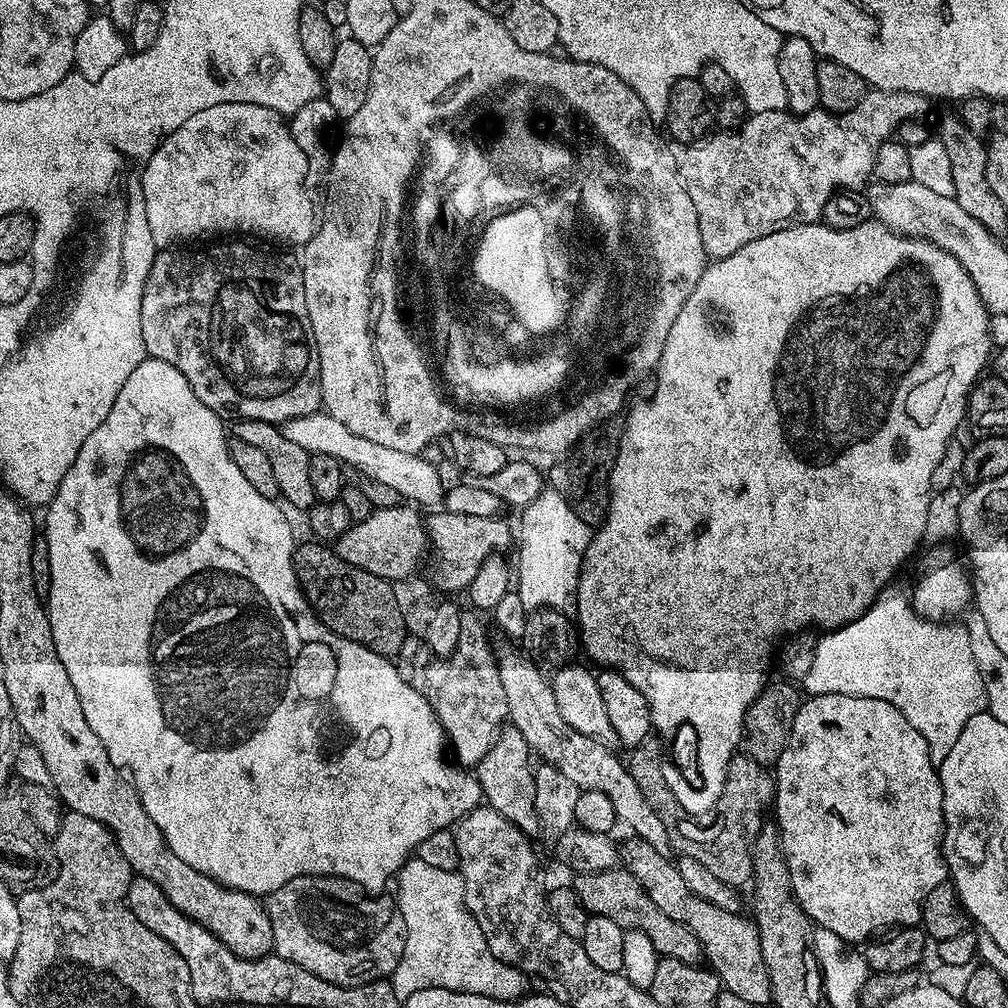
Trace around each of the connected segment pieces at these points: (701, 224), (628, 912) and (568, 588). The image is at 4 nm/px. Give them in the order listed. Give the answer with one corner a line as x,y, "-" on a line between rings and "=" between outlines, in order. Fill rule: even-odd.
879,90
865,91
862,102
854,110
845,112
826,112
823,108
817,106
812,112
803,114
793,114
783,108
778,110
762,110
753,112
745,119
744,123
735,130
720,130
715,134
709,134
695,144
685,147
678,160
678,171
680,181
684,183
686,194
694,202
694,210
698,210
698,230
702,234
702,246
706,254
712,260
725,260
734,250
742,250
742,246
750,246
750,242
758,242
758,238
766,238
766,234
774,234
778,230
786,230
793,224
814,224
824,215
826,202
837,190
860,190
869,183
872,176
872,167
878,146
883,140
889,139
895,133
896,128
903,120
915,120
917,118
927,117
929,97
913,92
882,92
=
617,866
605,872
580,874
575,879
574,887
578,898
591,915
614,918
618,926
646,934
646,938
654,942
654,950
662,958
669,956
687,964
701,963
702,953
698,938
694,938
692,931
682,922
674,922
674,918
666,918
666,914
662,914
662,910
658,910
658,906
650,902
638,878
634,878
634,874
630,874
627,868
=
551,486
545,487
534,502
523,509
520,516
520,532
518,528
518,548
520,544
520,561
514,564
514,590
518,598
522,598
522,606
530,613
542,608
555,608
557,612
568,612
576,602
576,587
580,577
580,567
584,561
586,550
592,541
593,529
558,494

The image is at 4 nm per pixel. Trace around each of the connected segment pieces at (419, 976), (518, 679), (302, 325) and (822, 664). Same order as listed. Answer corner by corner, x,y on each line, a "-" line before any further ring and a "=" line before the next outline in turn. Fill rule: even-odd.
409,858
396,873
395,884
394,899
408,931
404,953
390,977
394,994
401,1002
427,988
482,994
499,1000
524,997
530,988
528,977
490,954
486,934
482,934
464,901
464,879
459,871
438,870
419,858
=
504,642
508,644
496,644
494,651
496,653
496,665
498,674
502,678
502,691
506,693
506,702
508,703
508,720
511,727
526,738
529,749
536,752
541,757
543,763
554,766
574,782
581,792
586,790
599,790
601,794
606,794
610,802
614,802
617,821
621,825
632,828
633,837
650,842
654,850
665,854
673,851
672,841
668,838
666,826
654,814
650,802
646,802
646,794
638,790
638,782
630,778
628,773
628,764
620,761
613,749
608,748
602,742
594,738
586,738
586,734
578,734
566,718
558,710
558,702
554,698
554,687
542,673
536,669
536,664
531,655
519,652
515,648
515,643
=
216,244
213,248
196,248
193,252
179,252
179,247
159,249
154,258
154,262
150,266
150,274
146,278
146,286
142,290
142,342
144,343
145,353
153,360
161,360
170,366
174,366
174,370
178,370
178,374
182,374
182,378
186,378
186,382
190,382
190,390
194,390
194,394
198,398
198,402
202,402
206,406
210,406
210,410
214,410
218,414
224,414
224,411
237,412
235,415
241,420
261,420
262,422
270,422
271,424
281,426
290,419
296,419
299,416
310,415
312,412
321,411
321,395
319,391
304,392
307,388
315,389
320,383
320,363
318,362
318,350
316,349
316,339
312,334
310,326
310,314
306,314
306,290
304,289
304,269
299,263
296,264
292,260
287,260
284,256
275,256
272,252
259,252
256,248
251,248
248,244
=
892,591
881,592
880,597
858,619
843,624
841,628
825,631
821,635
824,637
815,641
814,658
810,662
810,670
806,670
802,688
808,696
833,692
890,702
890,706
894,706
894,710
898,710
902,718
906,718
906,722
910,722
910,726
914,726
914,730
926,738
932,761
939,766
958,742
958,734
962,734
966,722
970,722
974,714
987,709
986,690
974,662
970,634
965,625
928,620
916,613
905,593
903,596
900,592

